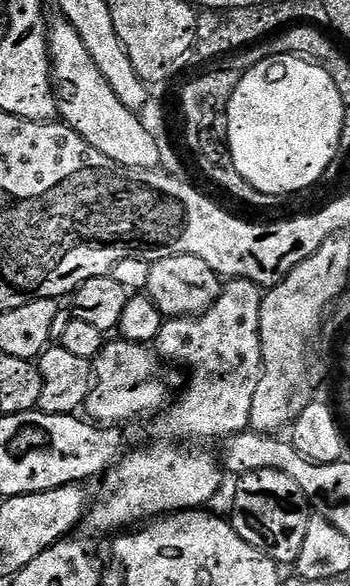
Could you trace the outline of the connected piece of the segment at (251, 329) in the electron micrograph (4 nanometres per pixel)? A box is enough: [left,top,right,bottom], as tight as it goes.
[89,277,263,534]

